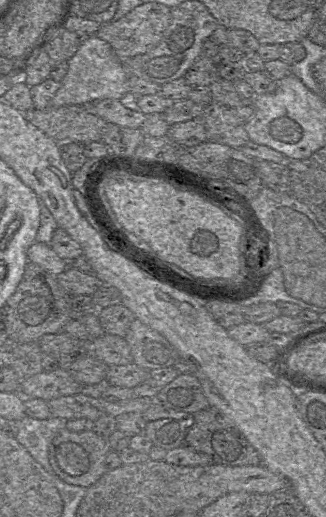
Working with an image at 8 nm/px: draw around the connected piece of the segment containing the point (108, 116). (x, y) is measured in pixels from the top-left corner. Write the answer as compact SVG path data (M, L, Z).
M103 99L103 100L90 102L89 104L86 105L75 105L75 106L85 107L92 114L103 119L107 124L118 125L121 127L126 127L131 129L140 129L146 117L146 115L143 114L141 111L132 111L126 108L117 99Z

